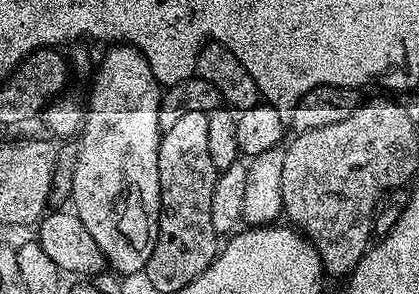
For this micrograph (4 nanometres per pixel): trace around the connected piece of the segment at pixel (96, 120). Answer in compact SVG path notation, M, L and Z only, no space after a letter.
M112 44L107 47L104 59L100 62L100 67L96 70L96 79L92 82L92 91L88 94L88 106L86 102L86 113L84 116L84 125L78 135L80 141L80 151L74 154L72 164L72 193L70 195L71 205L74 207L74 213L86 224L86 232L94 236L94 244L102 248L104 261L117 275L124 274L139 275L150 260L150 252L154 252L156 247L156 229L160 219L160 181L158 180L158 148L160 147L160 121L158 112L160 111L160 99L162 97L161 83L156 81L156 75L150 72L150 64L146 56L135 46L131 44Z

